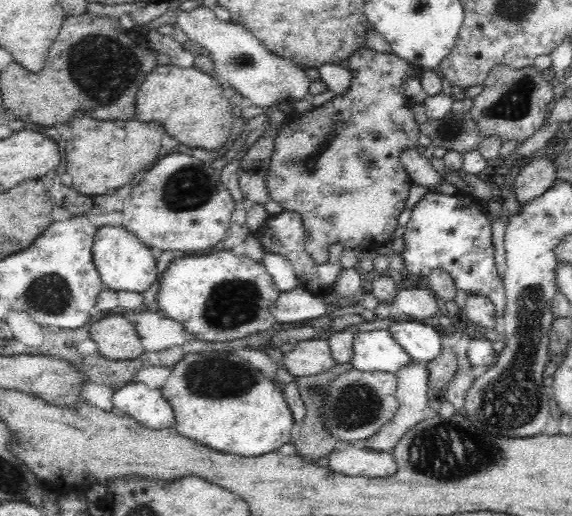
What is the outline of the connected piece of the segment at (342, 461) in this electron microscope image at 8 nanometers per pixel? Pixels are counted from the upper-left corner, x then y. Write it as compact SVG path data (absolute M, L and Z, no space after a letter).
M359 445L335 449L327 456L328 468L343 475L384 478L395 473L397 469L391 451L379 451Z

